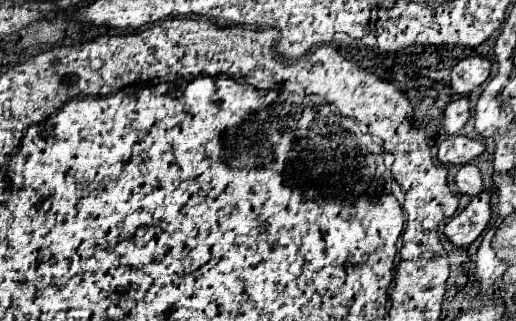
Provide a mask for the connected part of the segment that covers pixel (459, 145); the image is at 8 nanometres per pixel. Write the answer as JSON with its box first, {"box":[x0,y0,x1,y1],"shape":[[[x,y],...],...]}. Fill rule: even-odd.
{"box":[438,136,486,166],"shape":[[[450,136],[448,140],[442,140],[438,146],[438,160],[442,164],[456,164],[464,166],[472,158],[480,156],[486,150],[484,140],[468,138],[468,136]]]}

